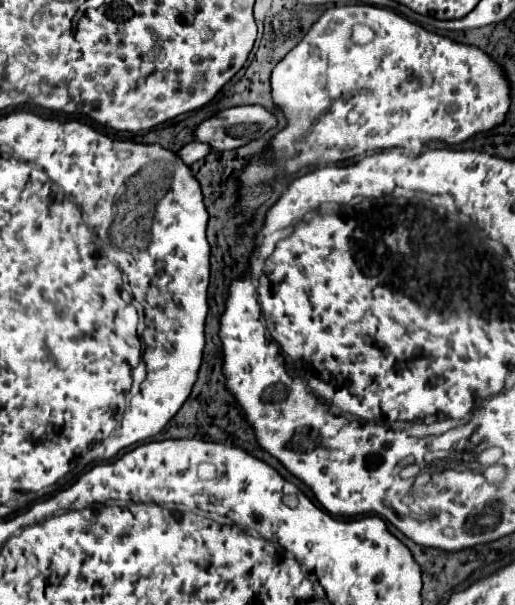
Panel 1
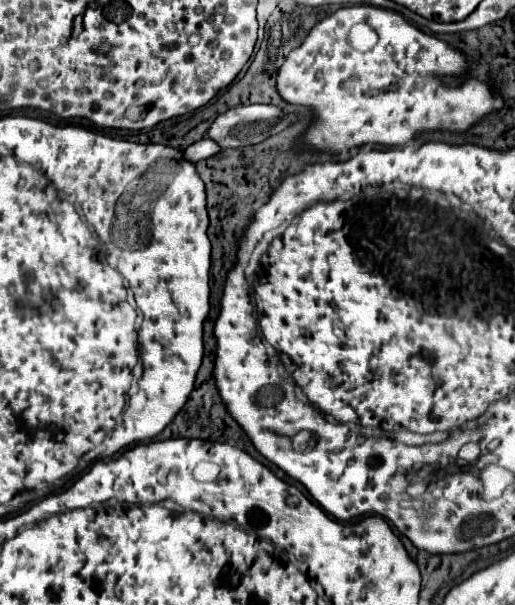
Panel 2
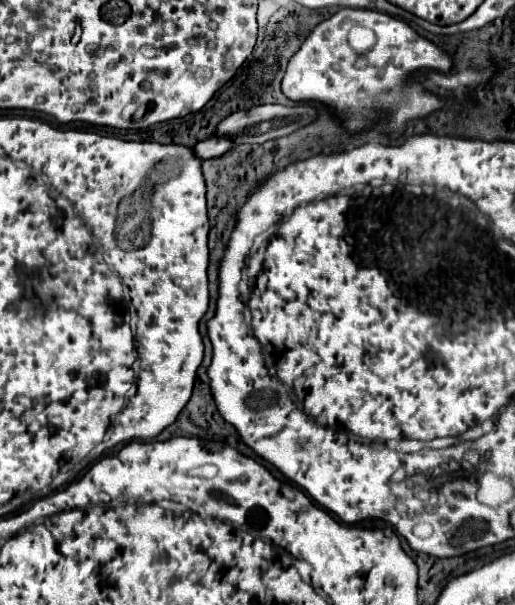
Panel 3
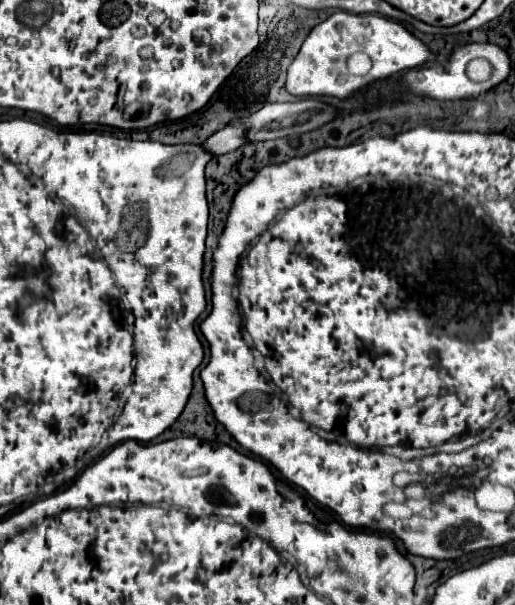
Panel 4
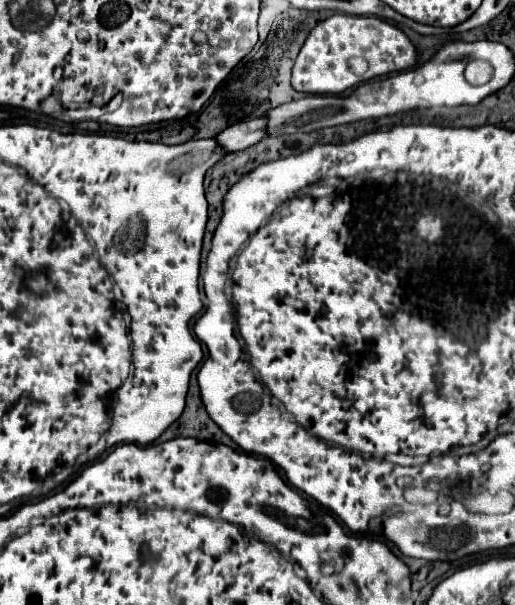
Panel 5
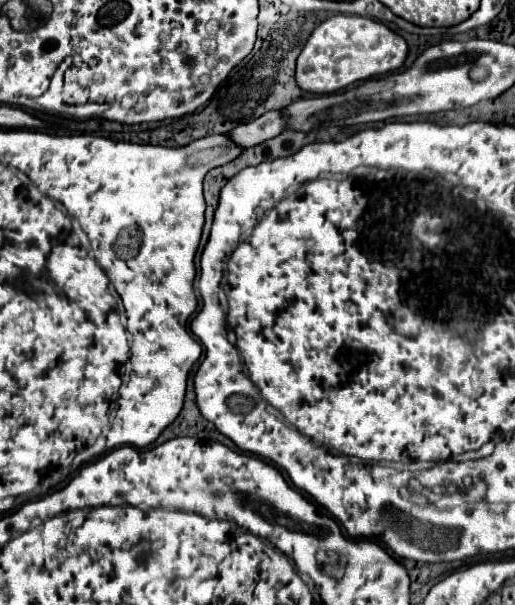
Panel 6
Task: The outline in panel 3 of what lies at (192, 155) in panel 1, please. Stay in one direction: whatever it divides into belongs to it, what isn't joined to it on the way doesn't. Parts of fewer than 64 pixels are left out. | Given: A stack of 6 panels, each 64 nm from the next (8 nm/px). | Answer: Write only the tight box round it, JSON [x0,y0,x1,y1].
[194,136,234,160]

